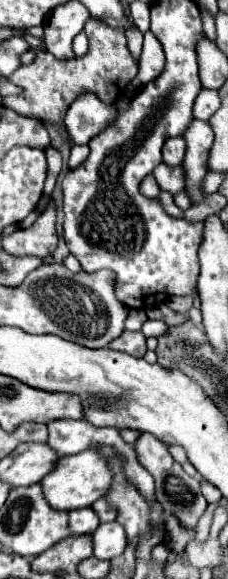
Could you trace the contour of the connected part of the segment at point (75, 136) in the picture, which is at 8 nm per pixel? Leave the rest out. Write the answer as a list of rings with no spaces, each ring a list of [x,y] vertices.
[[[83,92],[77,96],[67,114],[65,114],[65,128],[69,134],[71,144],[87,144],[97,132],[113,120],[117,114],[117,108],[113,104],[107,104],[99,100],[93,92]]]

